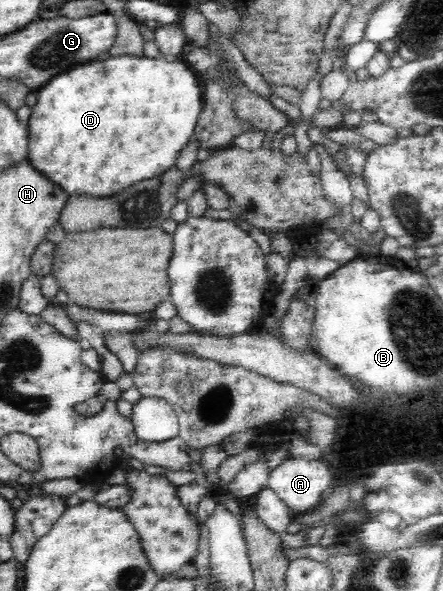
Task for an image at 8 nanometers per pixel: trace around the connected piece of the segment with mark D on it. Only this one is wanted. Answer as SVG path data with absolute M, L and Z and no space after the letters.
M111 55L105 60L90 60L89 63L81 63L69 68L69 71L61 72L53 76L43 87L35 92L37 103L32 107L32 114L28 120L28 156L29 164L45 175L47 179L53 179L67 195L93 195L93 197L110 197L131 187L135 183L145 179L152 179L161 175L175 166L183 148L189 143L194 134L197 120L203 109L202 89L195 73L185 65L183 61L167 60L155 57L139 55Z

